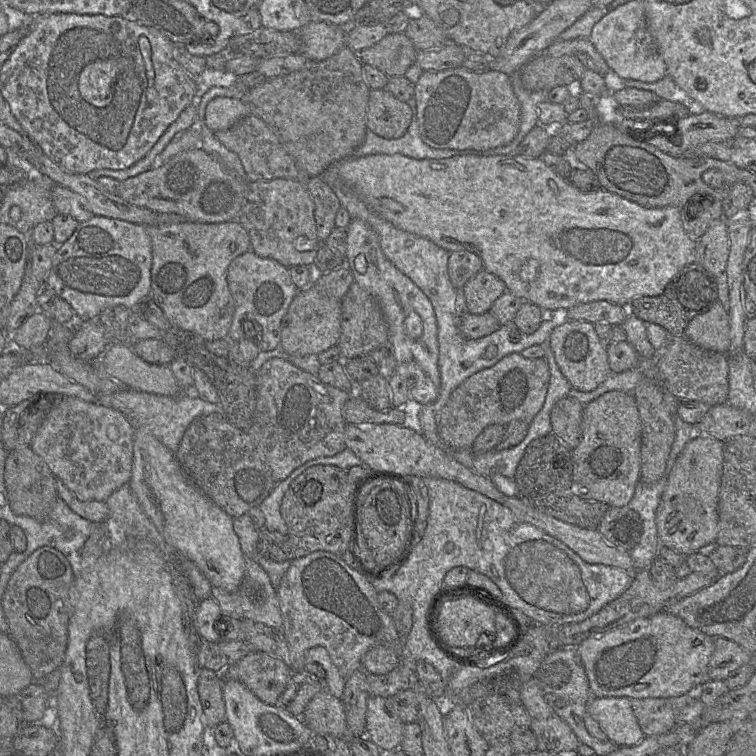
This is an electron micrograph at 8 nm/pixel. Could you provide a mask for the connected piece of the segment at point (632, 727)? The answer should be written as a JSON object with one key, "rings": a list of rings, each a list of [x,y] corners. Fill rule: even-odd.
{"rings":[[[592,697],[587,712],[618,747],[635,746],[645,737],[628,697]]]}

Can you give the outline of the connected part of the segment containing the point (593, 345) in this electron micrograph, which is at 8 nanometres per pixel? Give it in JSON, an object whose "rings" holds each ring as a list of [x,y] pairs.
{"rings":[[[563,320],[548,338],[556,363],[572,388],[581,392],[596,389],[611,373],[607,347],[595,331],[593,323],[577,320]]]}

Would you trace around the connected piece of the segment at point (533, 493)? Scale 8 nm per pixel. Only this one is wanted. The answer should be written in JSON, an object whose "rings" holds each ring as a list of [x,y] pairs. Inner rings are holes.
{"rings":[[[551,433],[533,440],[527,446],[513,479],[518,486],[519,497],[540,512],[581,528],[598,529],[611,507],[574,493],[572,471],[572,449]]]}

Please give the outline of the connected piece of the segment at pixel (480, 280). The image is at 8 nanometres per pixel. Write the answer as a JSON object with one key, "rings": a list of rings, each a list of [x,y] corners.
{"rings":[[[481,270],[461,289],[470,314],[489,312],[492,304],[506,292],[505,283],[486,270]]]}

